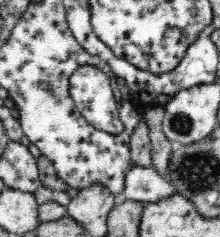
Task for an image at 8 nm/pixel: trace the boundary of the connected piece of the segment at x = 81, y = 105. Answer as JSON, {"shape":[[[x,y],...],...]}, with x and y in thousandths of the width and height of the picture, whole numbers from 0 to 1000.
{"shape":[[[373,270],[318,312],[309,346],[336,439],[400,523],[514,570],[564,549],[491,316],[432,278]]]}

